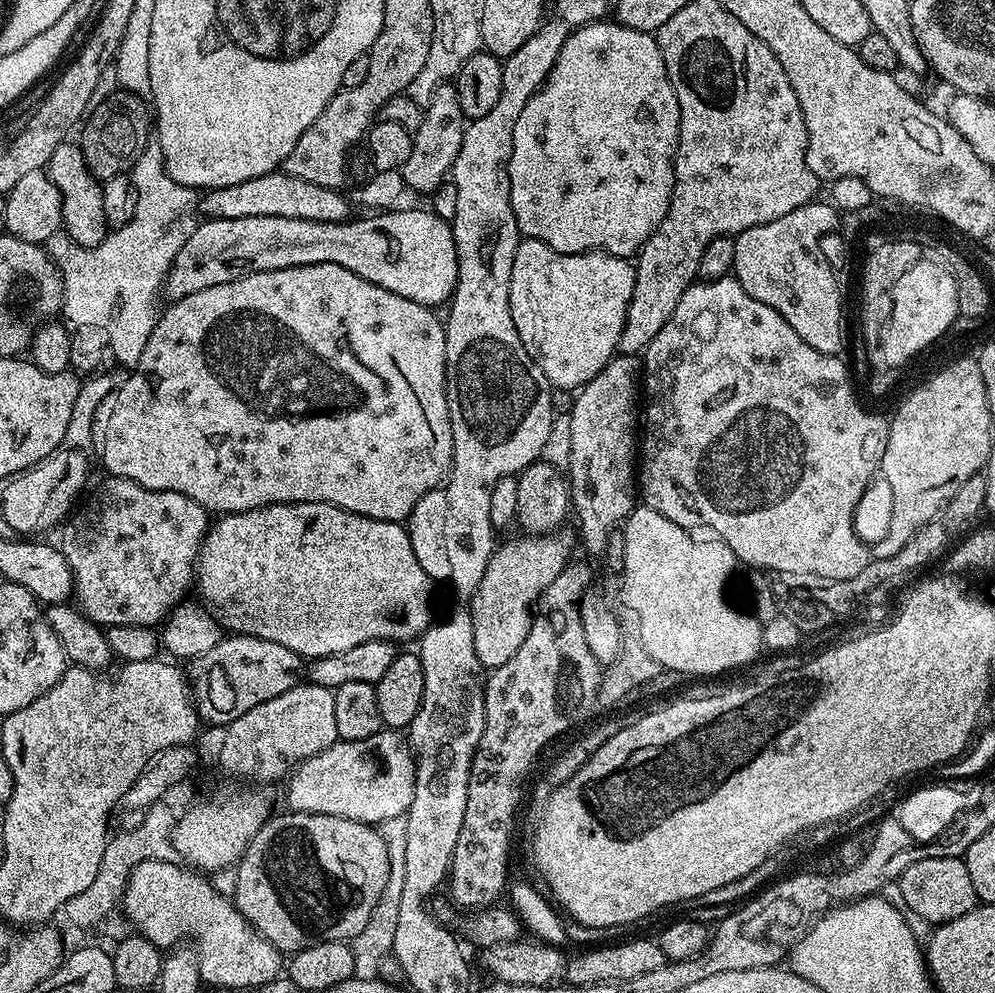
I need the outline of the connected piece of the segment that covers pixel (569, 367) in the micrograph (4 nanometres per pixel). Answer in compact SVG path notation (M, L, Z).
M521 239L518 250L514 254L514 270L510 270L510 314L514 318L518 338L522 338L522 346L526 346L528 352L534 353L536 363L540 365L542 374L546 374L546 378L552 383L553 389L573 388L573 390L579 390L583 388L606 367L610 359L617 355L622 326L626 322L626 314L634 294L635 277L636 270L633 261L623 256L598 251L566 254L565 252L555 252L550 246L543 244L541 240Z

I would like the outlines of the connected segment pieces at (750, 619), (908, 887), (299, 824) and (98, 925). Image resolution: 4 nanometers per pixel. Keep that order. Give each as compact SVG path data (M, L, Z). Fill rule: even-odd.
M636 506L629 514L628 518L622 524L624 534L624 554L622 557L622 573L624 572L624 596L628 599L628 604L632 607L632 612L636 615L636 628L640 631L639 647L643 648L646 654L650 654L650 658L654 658L654 662L660 664L661 669L672 672L685 672L688 676L716 676L719 672L728 672L731 668L740 668L743 664L748 664L755 658L759 652L762 652L762 624L755 615L749 614L747 611L739 612L736 608L728 605L728 600L724 597L724 587L728 584L728 579L732 576L732 571L738 568L736 556L730 550L730 546L725 544L719 538L711 538L712 540L695 540L693 533L689 529L678 526L674 522L670 522L670 518L666 518L662 514L658 514L658 510L647 506Z
M920 858L906 866L906 870L900 875L898 887L900 896L904 899L903 907L913 917L916 915L929 920L929 925L932 926L962 918L962 914L978 904L974 882L970 882L970 870L961 858Z
M291 810L285 813L285 816L273 815L260 827L235 865L237 910L282 954L300 952L318 942L351 942L365 930L390 872L391 864L381 833L371 824L354 822L350 818Z
M167 801L152 803L148 808L143 809L137 818L132 816L127 818L127 822L117 834L115 831L115 834L109 837L108 844L103 850L98 875L90 882L89 889L68 899L62 909L63 916L65 915L67 920L80 931L94 931L96 935L110 940L121 939L128 928L121 915L113 915L119 911L125 883L132 868L140 861L158 860L175 863L178 858L172 844L172 828L176 821L176 814ZM156 808L166 808L166 814L164 816L154 814Z

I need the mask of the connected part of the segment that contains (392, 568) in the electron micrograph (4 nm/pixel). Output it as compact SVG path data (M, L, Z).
M310 502L309 504L271 504L265 508L255 508L245 512L230 512L219 517L220 520L209 527L204 536L204 544L200 547L200 558L196 561L194 580L200 584L200 596L205 608L221 629L237 636L253 636L266 638L266 642L278 642L278 646L286 646L286 650L294 650L301 658L315 658L342 654L342 650L350 650L353 646L362 646L362 642L371 640L412 640L424 635L434 616L428 613L428 600L420 596L420 588L429 587L428 575L418 566L418 558L414 558L414 546L408 537L407 527L395 520L375 520L369 516L359 516L329 504Z

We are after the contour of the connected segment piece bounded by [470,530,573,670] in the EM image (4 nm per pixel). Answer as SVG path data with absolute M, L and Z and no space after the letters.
M557 530L543 536L520 534L517 540L501 548L499 545L493 551L486 574L482 574L478 590L474 590L470 597L474 651L484 669L503 666L518 654L522 642L526 642L526 634L530 634L537 600L572 559L572 536L568 530Z

